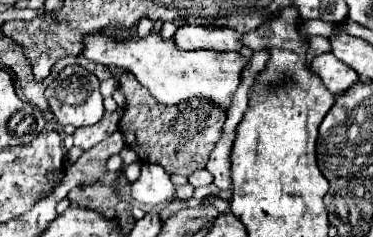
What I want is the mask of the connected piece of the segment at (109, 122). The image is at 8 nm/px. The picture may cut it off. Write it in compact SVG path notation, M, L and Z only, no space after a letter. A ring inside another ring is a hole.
M117 109L117 111L105 111L103 119L91 127L79 127L75 129L75 147L81 147L81 149L91 149L95 147L97 143L101 143L105 137L109 137L111 133L117 131L117 125L119 125L119 119L121 119L123 111Z

